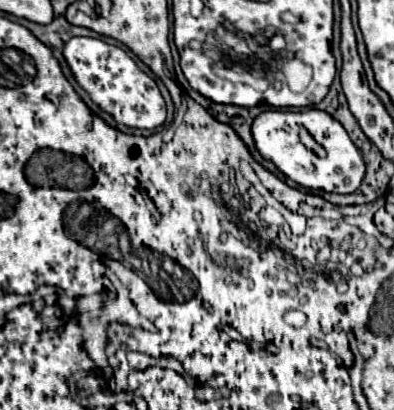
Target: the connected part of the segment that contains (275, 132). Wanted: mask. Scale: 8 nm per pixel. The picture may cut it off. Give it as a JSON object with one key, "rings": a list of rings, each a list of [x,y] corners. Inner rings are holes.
{"rings":[[[267,110],[261,112],[253,122],[253,140],[257,150],[265,160],[271,160],[287,178],[311,190],[325,190],[337,194],[351,194],[359,188],[365,176],[365,162],[351,142],[345,128],[323,110],[307,110],[307,112],[283,112],[283,110]],[[299,126],[305,126],[315,140],[327,150],[327,158],[319,158],[315,152],[305,148],[299,140]]]}

